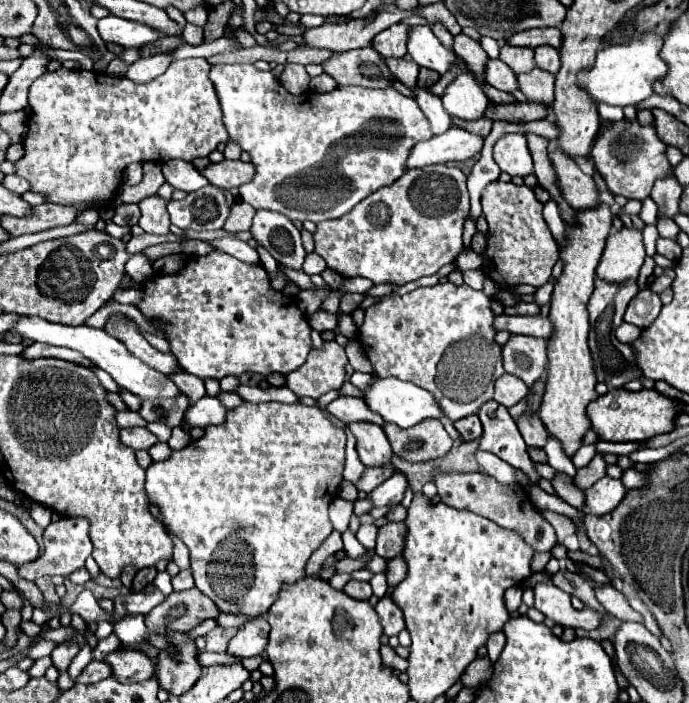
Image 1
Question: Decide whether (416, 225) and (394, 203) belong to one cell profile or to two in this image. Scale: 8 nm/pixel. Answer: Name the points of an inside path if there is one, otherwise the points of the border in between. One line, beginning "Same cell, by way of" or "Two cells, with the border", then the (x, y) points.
Same cell, by way of (409, 209)

